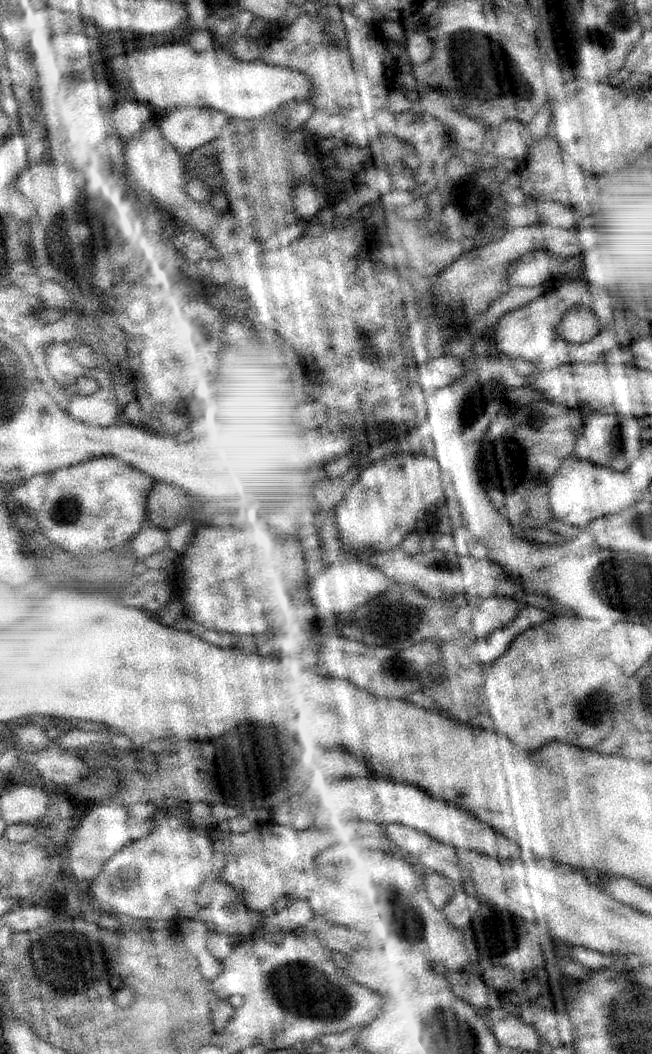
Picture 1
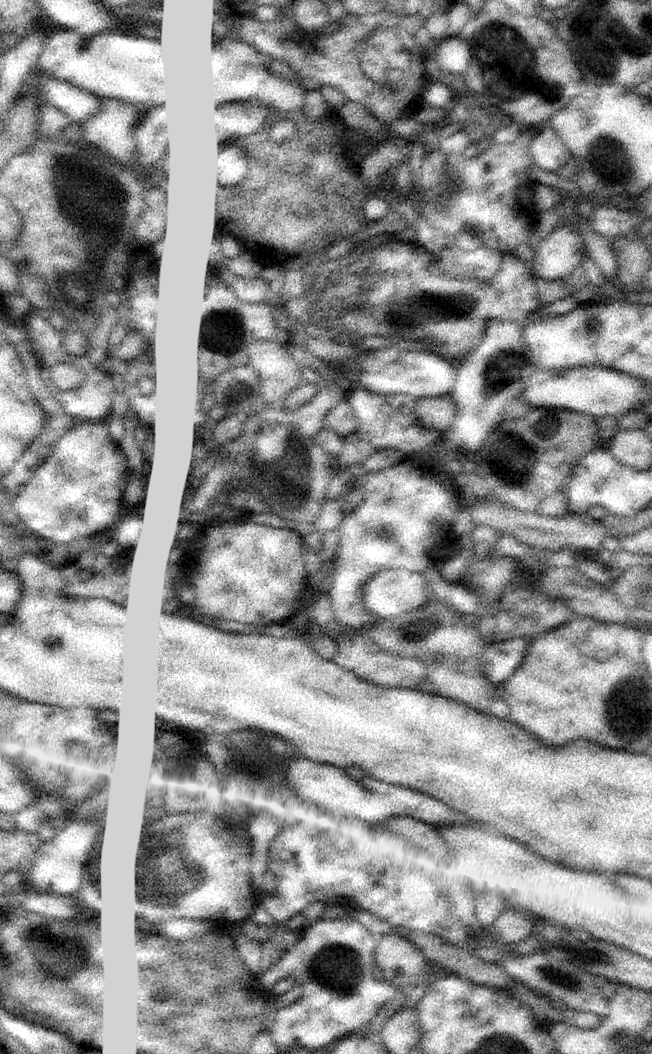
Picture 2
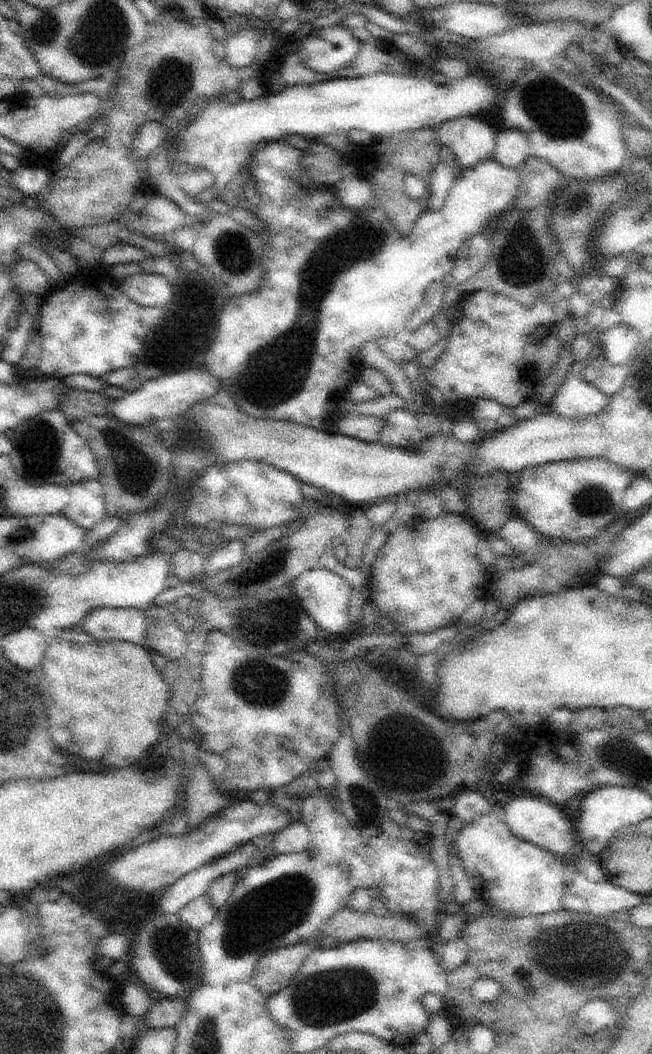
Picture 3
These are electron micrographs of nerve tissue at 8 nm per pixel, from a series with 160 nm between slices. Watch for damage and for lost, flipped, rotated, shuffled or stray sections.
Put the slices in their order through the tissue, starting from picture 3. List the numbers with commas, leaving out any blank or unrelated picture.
3, 1, 2

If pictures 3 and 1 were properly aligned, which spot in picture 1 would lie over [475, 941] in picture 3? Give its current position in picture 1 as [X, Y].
[179, 949]

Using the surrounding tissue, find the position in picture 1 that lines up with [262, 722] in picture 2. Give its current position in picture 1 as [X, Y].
[257, 731]

